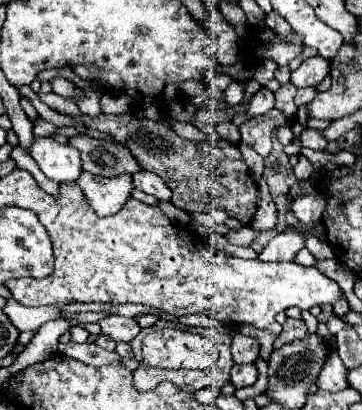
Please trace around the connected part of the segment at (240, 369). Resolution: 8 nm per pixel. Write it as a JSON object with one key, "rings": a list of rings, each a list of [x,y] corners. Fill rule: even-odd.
{"rings":[[[243,364],[243,366],[233,366],[231,368],[231,384],[235,388],[245,388],[255,384],[257,380],[257,366],[255,364]]]}

